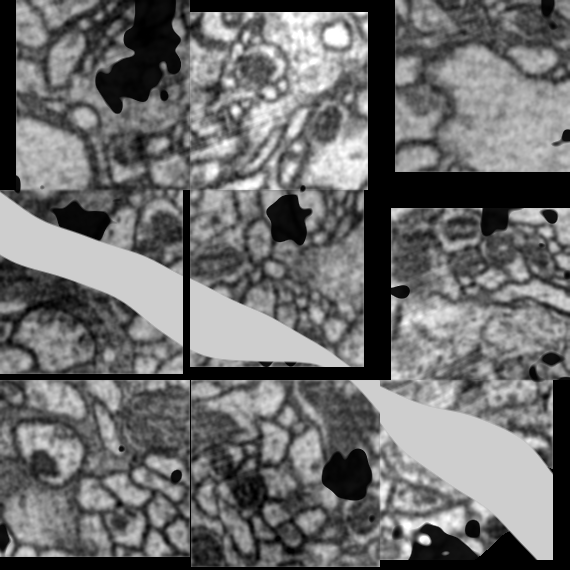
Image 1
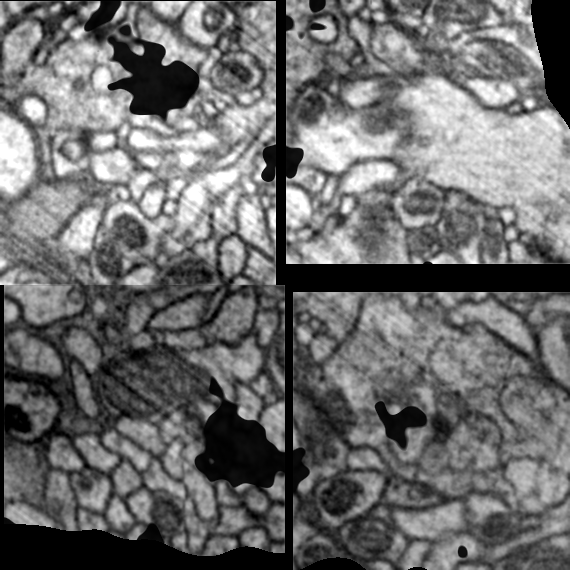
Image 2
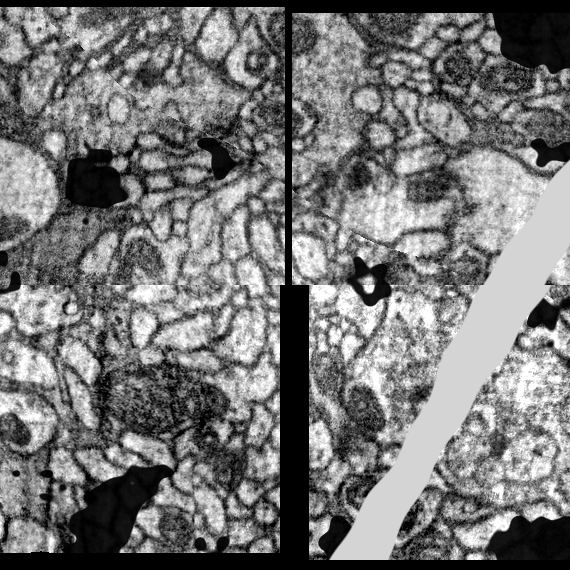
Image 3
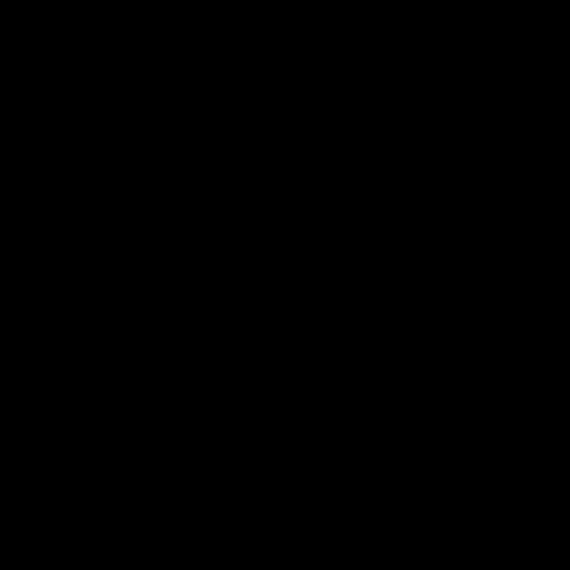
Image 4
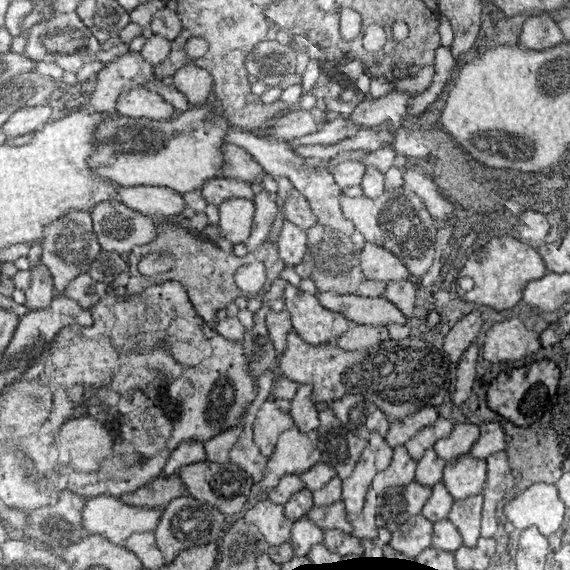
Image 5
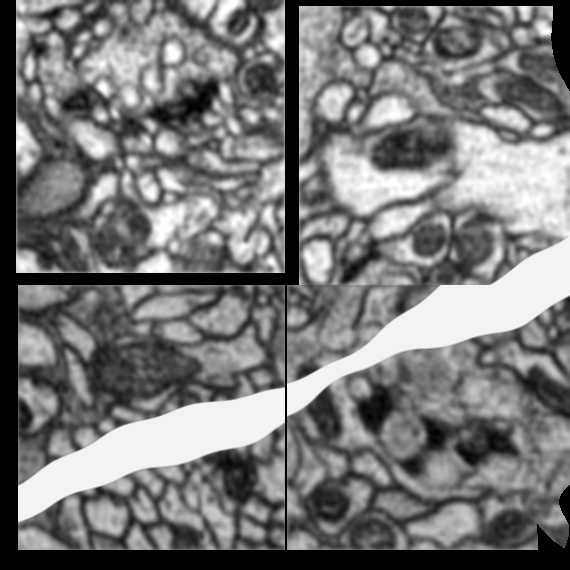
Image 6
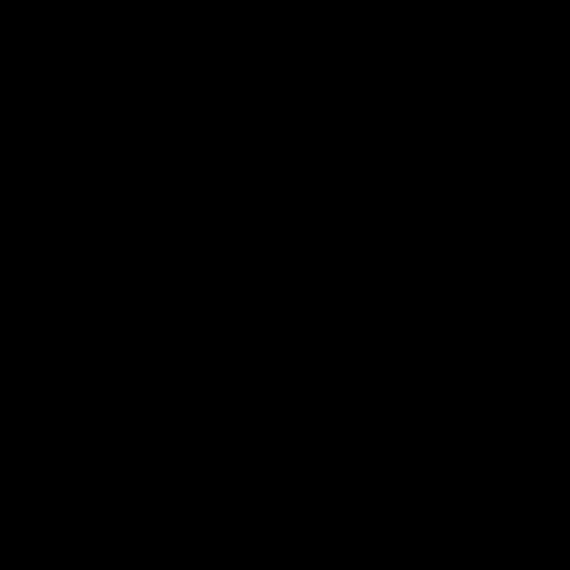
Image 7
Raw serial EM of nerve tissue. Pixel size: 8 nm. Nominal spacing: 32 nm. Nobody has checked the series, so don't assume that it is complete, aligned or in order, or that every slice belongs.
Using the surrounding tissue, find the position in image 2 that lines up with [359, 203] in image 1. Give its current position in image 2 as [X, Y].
[344, 207]

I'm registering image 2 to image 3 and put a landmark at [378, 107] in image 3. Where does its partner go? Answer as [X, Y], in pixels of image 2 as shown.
[334, 36]

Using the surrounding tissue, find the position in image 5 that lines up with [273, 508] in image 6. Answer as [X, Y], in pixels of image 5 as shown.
[302, 477]

